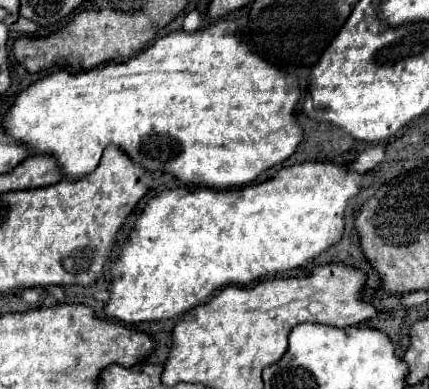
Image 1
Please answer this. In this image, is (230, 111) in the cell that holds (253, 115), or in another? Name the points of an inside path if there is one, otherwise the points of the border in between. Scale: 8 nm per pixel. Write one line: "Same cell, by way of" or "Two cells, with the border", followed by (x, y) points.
Same cell, by way of (242, 112)

